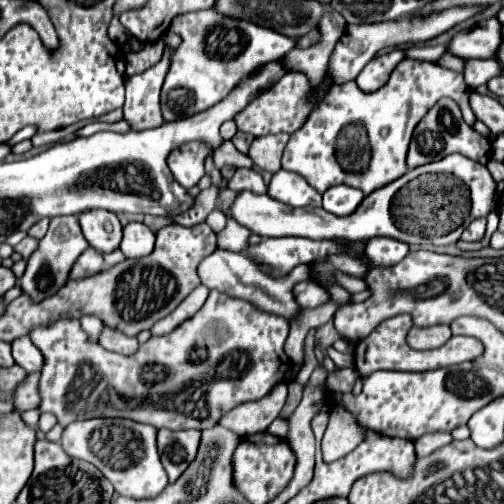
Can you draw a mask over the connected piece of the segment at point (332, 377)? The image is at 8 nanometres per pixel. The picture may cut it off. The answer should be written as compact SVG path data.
M338 369L328 375L326 387L328 387L328 391L334 391L334 393L350 393L356 377L358 377L356 371L340 371Z

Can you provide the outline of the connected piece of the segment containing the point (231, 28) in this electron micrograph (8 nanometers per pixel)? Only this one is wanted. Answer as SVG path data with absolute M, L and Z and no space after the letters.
M216 9L178 15L172 20L170 29L182 37L182 43L170 57L170 71L162 85L164 121L184 119L216 105L256 67L282 59L296 45L294 39L282 33L246 19L220 15Z

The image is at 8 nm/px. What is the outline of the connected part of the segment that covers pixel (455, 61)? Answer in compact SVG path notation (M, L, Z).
M442 55L440 59L438 59L438 63L442 65L442 67L448 67L448 69L452 69L452 71L464 71L464 61L462 59L458 59L458 57L454 57L454 55Z

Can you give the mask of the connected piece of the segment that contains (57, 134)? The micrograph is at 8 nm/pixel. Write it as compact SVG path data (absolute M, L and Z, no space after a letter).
M86 121L80 123L80 125L70 125L70 127L60 129L60 131L48 131L48 133L34 135L34 137L32 137L32 145L34 145L34 147L40 147L40 145L50 145L50 143L66 141L66 139L68 139L68 137L70 137L78 127L82 127L82 125L86 125Z

